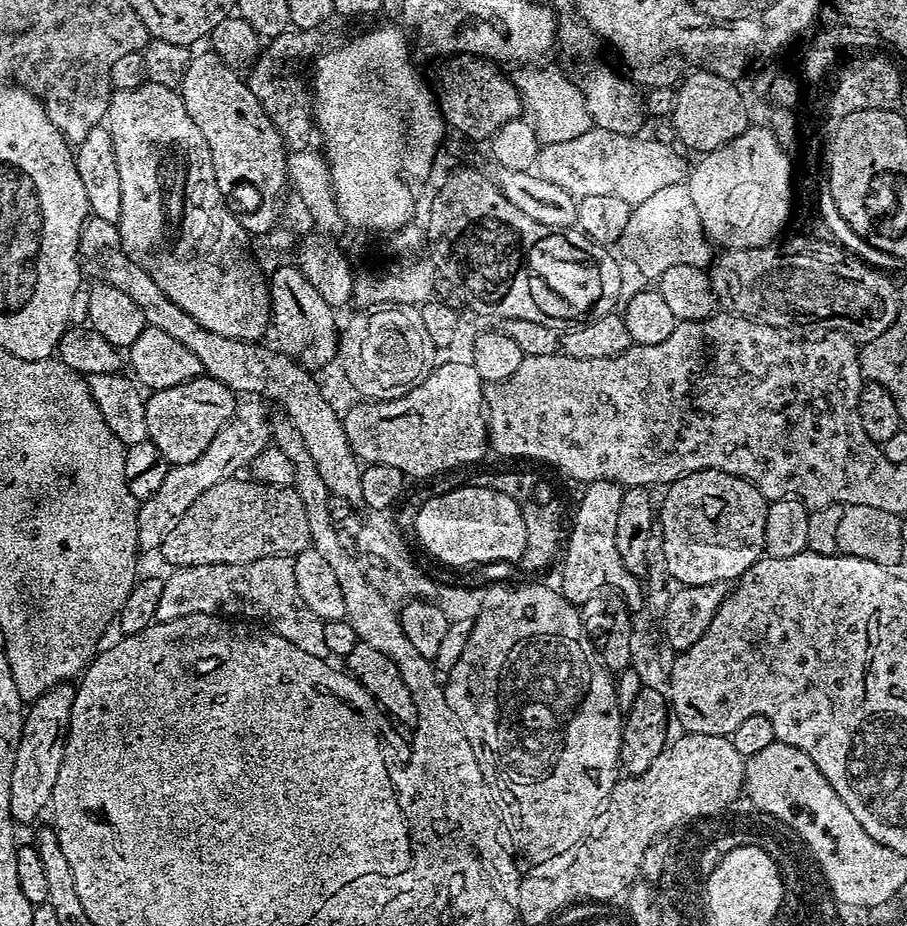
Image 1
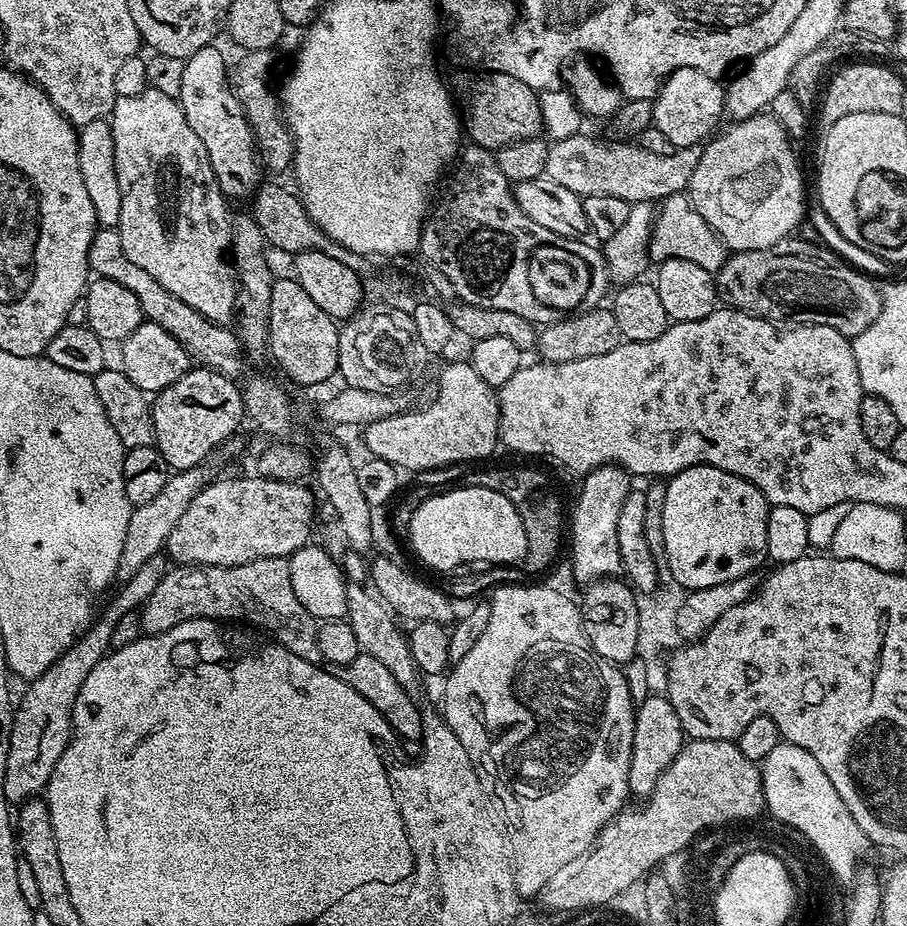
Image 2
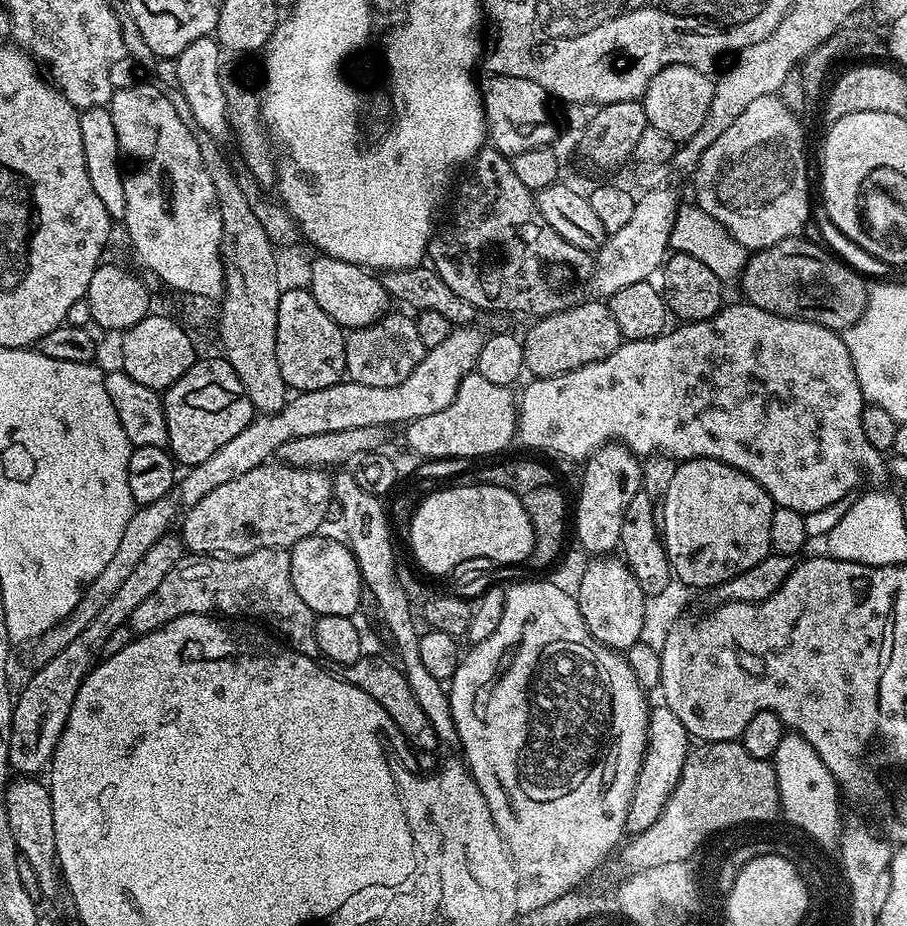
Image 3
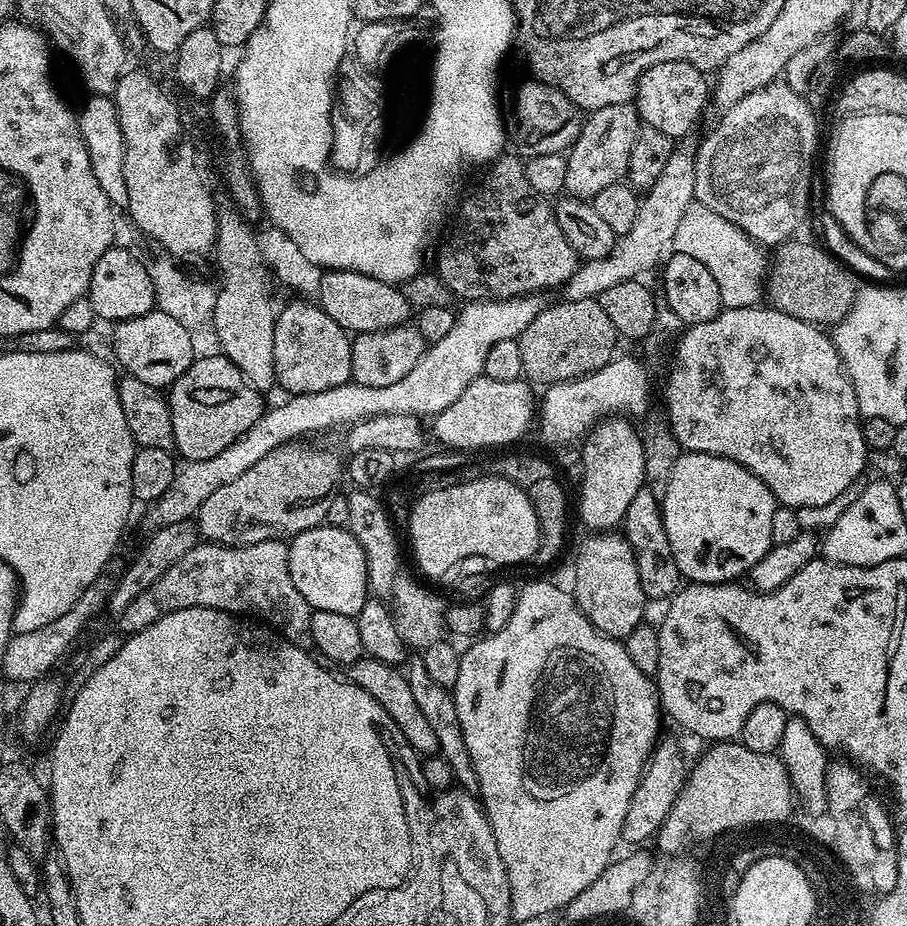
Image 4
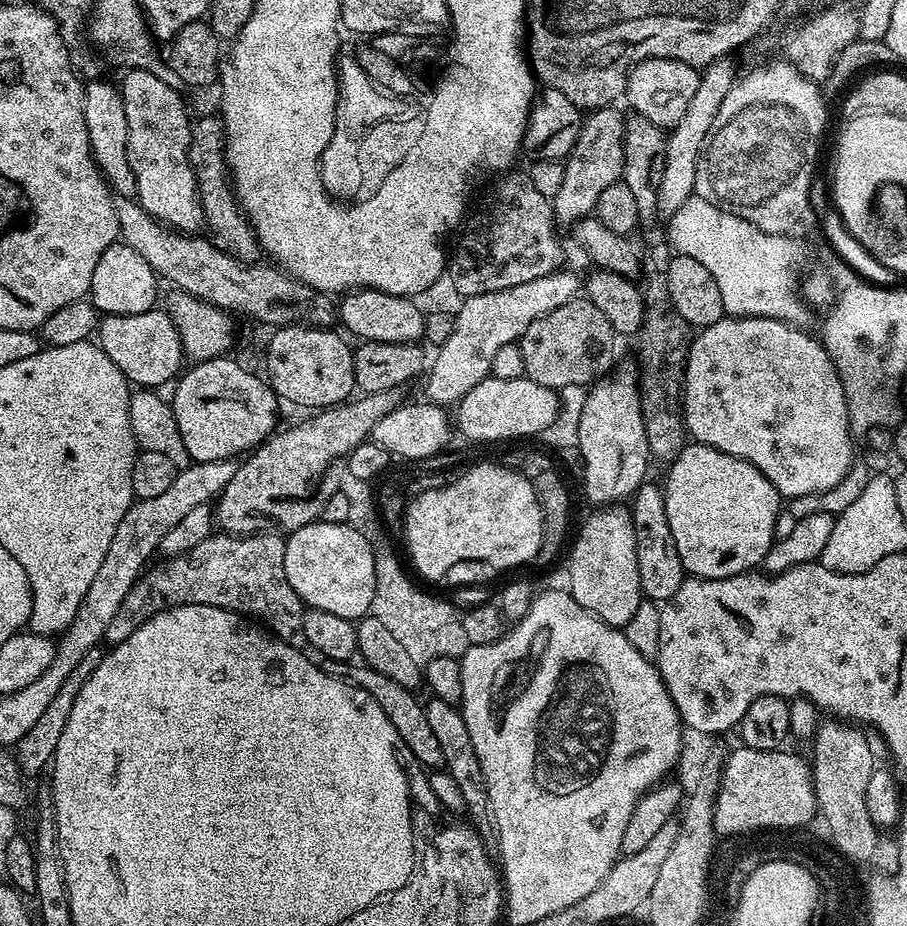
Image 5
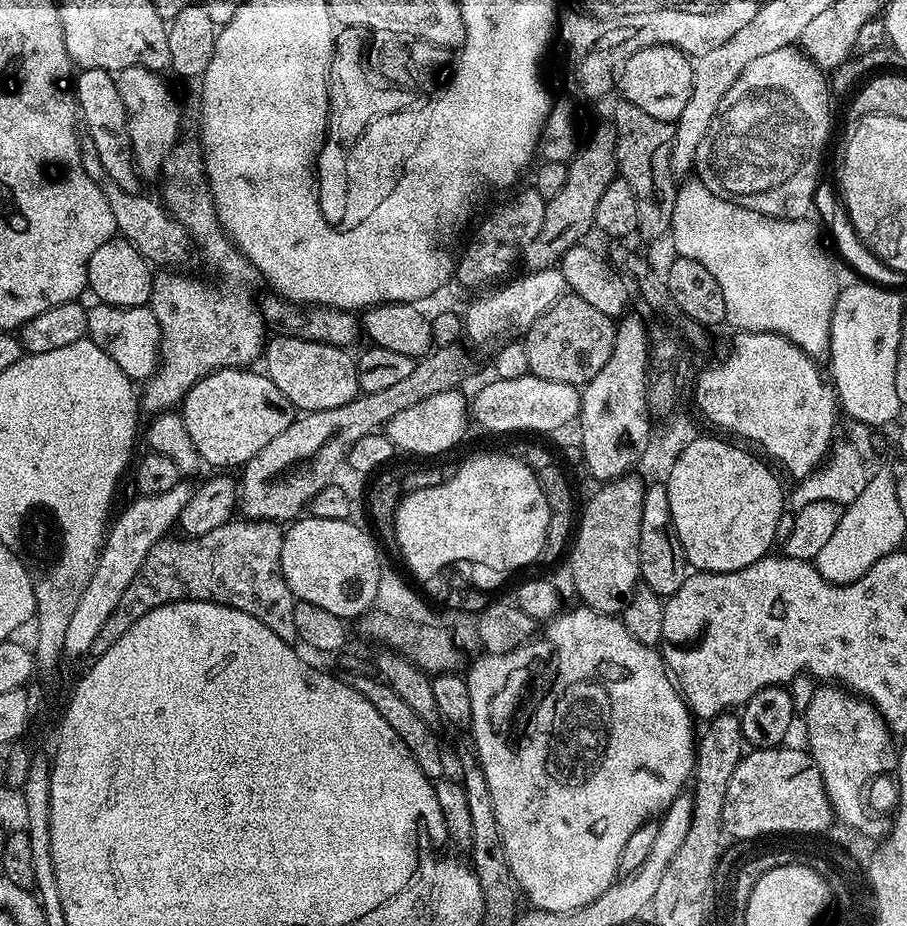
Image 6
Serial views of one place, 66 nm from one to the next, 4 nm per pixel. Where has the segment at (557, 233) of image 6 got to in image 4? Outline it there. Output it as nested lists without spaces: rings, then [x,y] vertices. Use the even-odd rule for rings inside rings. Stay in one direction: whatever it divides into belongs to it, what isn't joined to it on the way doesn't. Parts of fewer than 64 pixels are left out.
[[[611,103],[589,113],[582,121],[575,142],[567,151],[565,191],[579,198],[591,198],[608,185],[619,183],[629,166],[630,149],[642,126],[633,103]]]

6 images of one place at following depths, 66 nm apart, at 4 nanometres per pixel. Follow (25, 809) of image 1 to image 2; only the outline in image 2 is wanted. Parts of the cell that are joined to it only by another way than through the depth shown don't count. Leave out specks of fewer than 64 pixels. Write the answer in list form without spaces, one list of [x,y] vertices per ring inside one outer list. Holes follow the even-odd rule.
[[[163,555],[145,562],[138,574],[123,581],[121,588],[124,589],[105,608],[103,605],[102,611],[95,617],[87,632],[81,634],[79,640],[56,659],[50,670],[46,670],[34,680],[27,681],[25,688],[28,689],[18,696],[18,703],[12,714],[6,774],[2,777],[2,795],[8,799],[9,805],[20,806],[29,798],[39,797],[47,789],[54,774],[54,766],[58,758],[62,758],[65,746],[72,739],[72,711],[78,698],[78,690],[82,690],[82,682],[86,682],[86,674],[90,674],[90,670],[98,666],[101,658],[108,655],[111,635],[114,634],[122,616],[135,613],[144,607],[169,567],[169,561]]]

